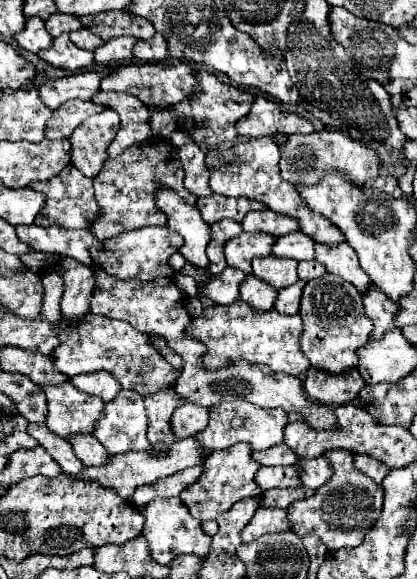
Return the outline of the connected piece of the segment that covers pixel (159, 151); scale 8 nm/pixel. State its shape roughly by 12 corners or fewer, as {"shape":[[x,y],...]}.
{"shape":[[143,141],[95,177],[99,241],[165,225],[155,189],[187,193],[177,147]]}

